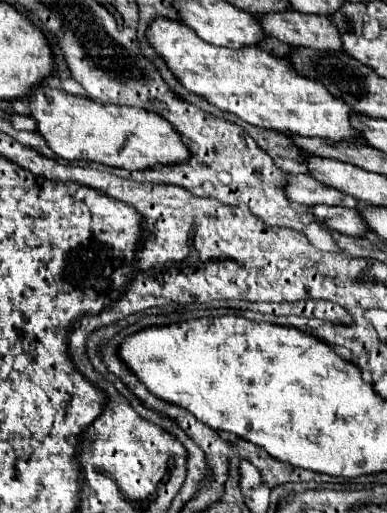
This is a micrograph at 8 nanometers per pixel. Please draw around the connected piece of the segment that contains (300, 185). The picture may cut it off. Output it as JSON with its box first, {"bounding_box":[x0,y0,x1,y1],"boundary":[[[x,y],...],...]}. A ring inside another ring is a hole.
{"bounding_box":[287,175,359,209],"boundary":[[[289,175],[289,185],[287,185],[287,195],[289,201],[293,199],[293,203],[305,205],[305,207],[313,207],[313,205],[339,205],[339,207],[351,207],[357,209],[359,201],[317,181],[311,175]]]}

